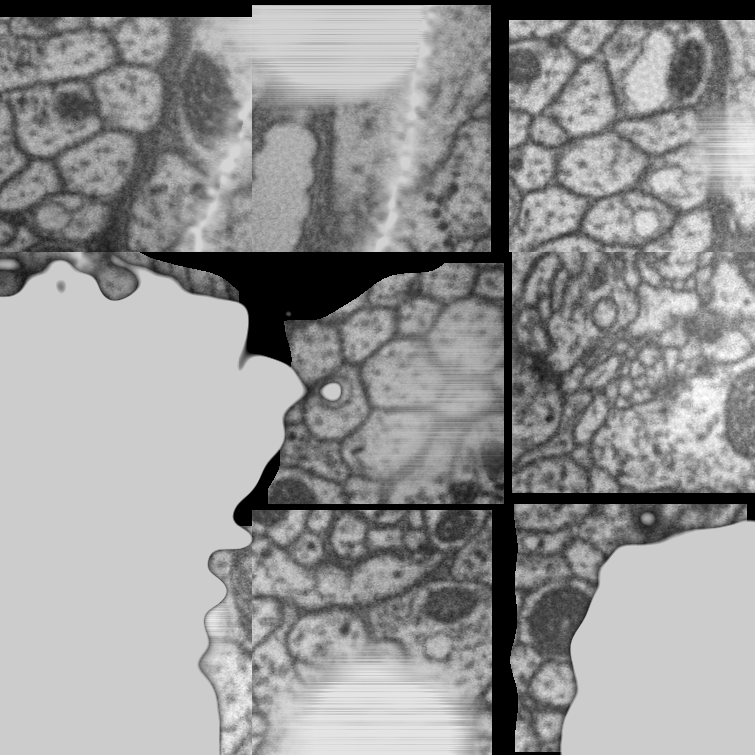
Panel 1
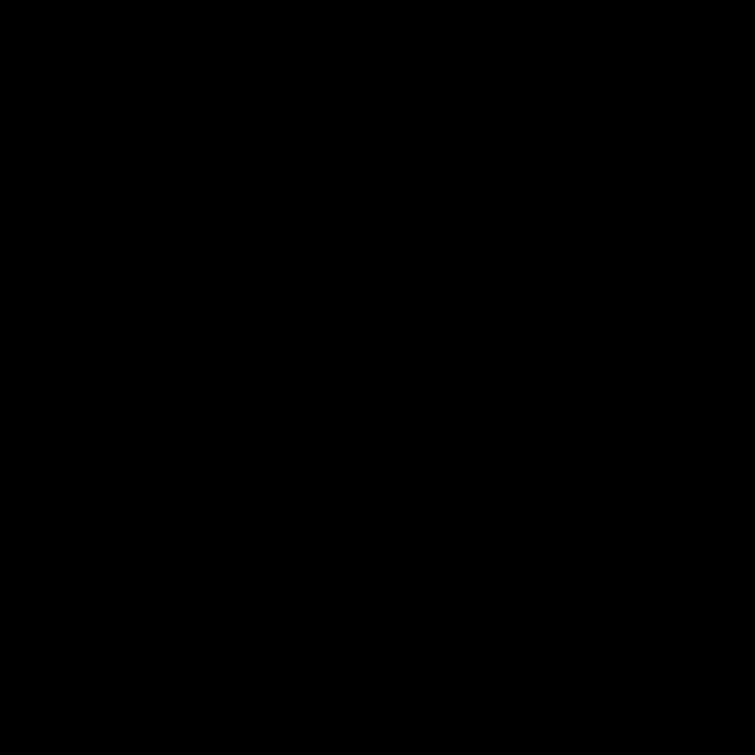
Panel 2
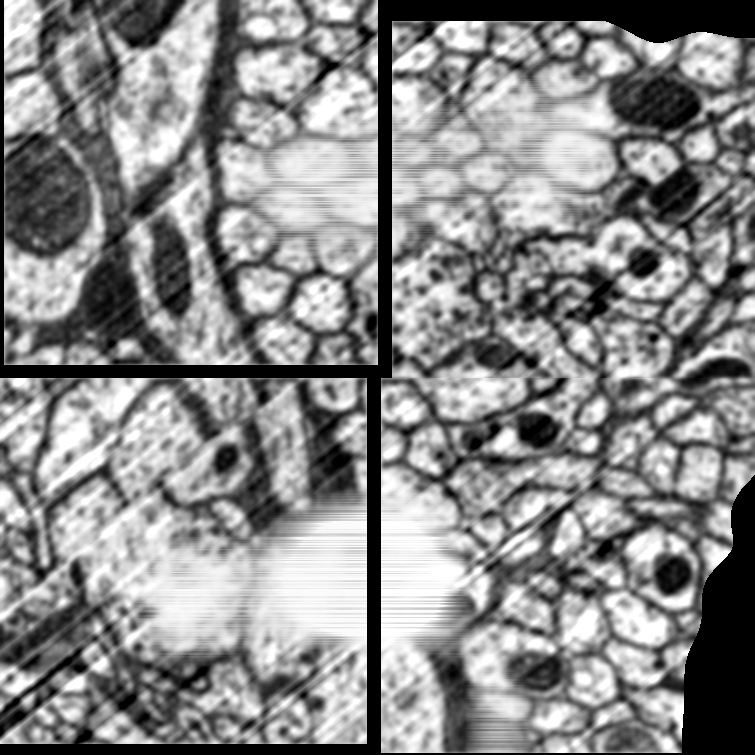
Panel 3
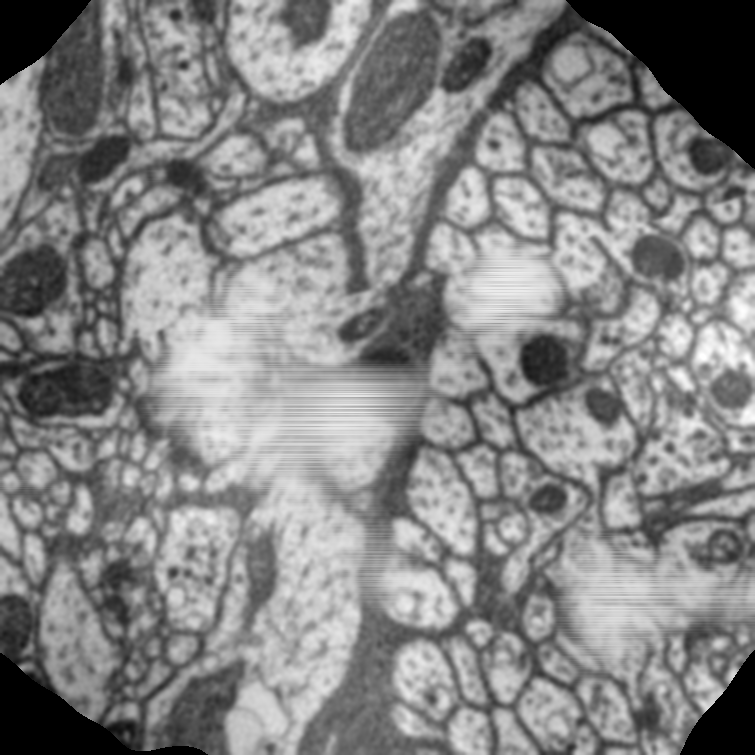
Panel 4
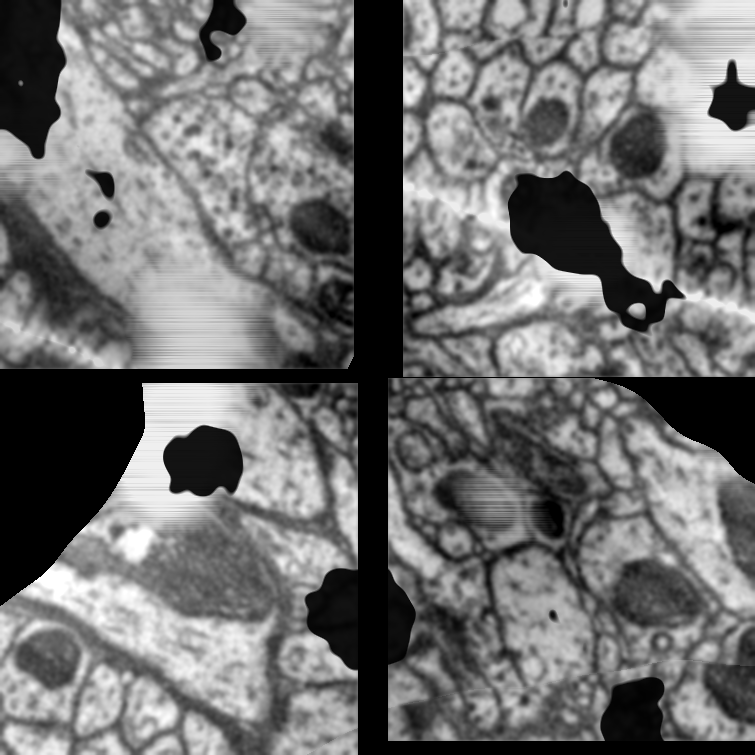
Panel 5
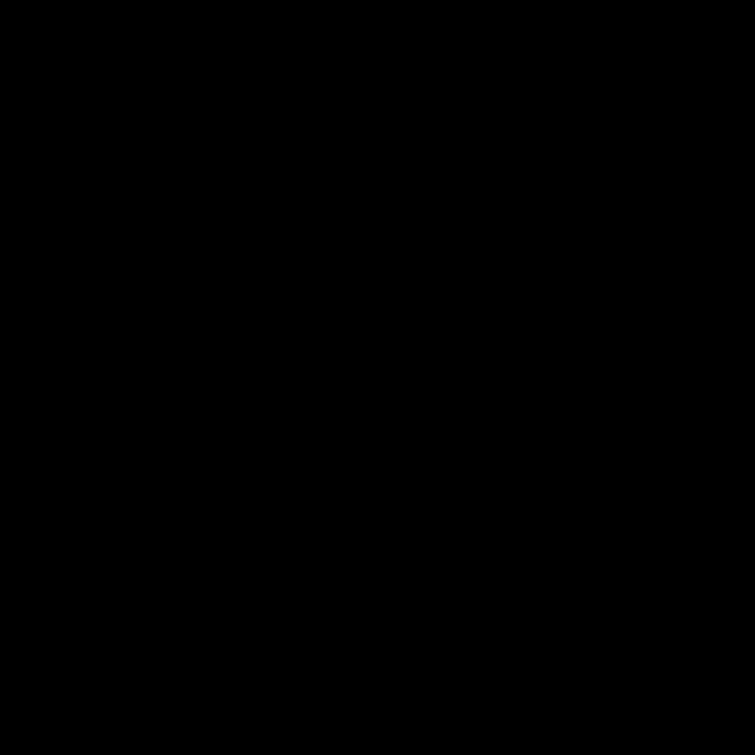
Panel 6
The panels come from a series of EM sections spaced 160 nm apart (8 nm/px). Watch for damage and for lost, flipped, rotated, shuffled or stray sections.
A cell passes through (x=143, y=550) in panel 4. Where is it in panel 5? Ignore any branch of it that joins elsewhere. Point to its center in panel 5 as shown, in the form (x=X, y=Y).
(x=254, y=97)

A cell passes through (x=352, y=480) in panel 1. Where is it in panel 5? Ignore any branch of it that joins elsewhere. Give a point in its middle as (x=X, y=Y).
(x=421, y=274)

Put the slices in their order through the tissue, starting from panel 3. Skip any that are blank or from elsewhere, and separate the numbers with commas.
3, 4, 5, 1

